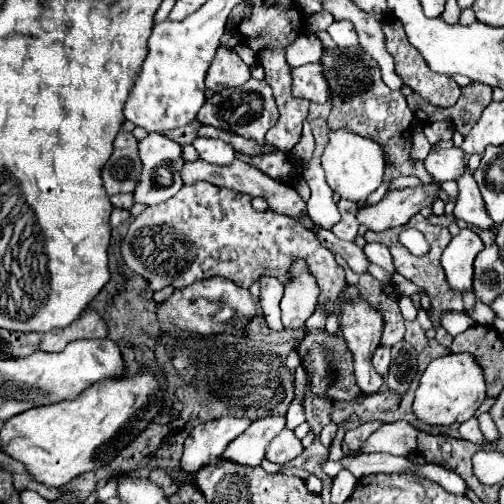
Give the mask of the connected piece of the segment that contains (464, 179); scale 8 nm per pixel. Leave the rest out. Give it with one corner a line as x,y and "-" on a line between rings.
466,171
458,181
458,199
454,207
454,217
464,219
470,225
480,229
492,229
494,221
488,217
484,199
480,197
480,189
470,171

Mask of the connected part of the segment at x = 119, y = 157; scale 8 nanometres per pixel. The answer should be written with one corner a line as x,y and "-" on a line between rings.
120,131
114,141
114,153
102,171
106,193
108,195
130,193
138,185
140,169
142,169
142,163
138,155
136,137
128,131

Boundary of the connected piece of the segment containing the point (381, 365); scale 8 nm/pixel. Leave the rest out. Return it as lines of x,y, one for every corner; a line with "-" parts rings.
378,347
378,349
374,351
372,365
374,365
374,369
376,369
380,375
388,373
388,369
390,369
390,349
388,349
388,347

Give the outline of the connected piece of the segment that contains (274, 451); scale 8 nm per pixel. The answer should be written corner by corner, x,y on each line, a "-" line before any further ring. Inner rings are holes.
284,429
278,437
274,437
274,441
268,445
266,449
266,457
272,463
288,463
294,457
298,457
304,451
302,441
294,435
294,431

